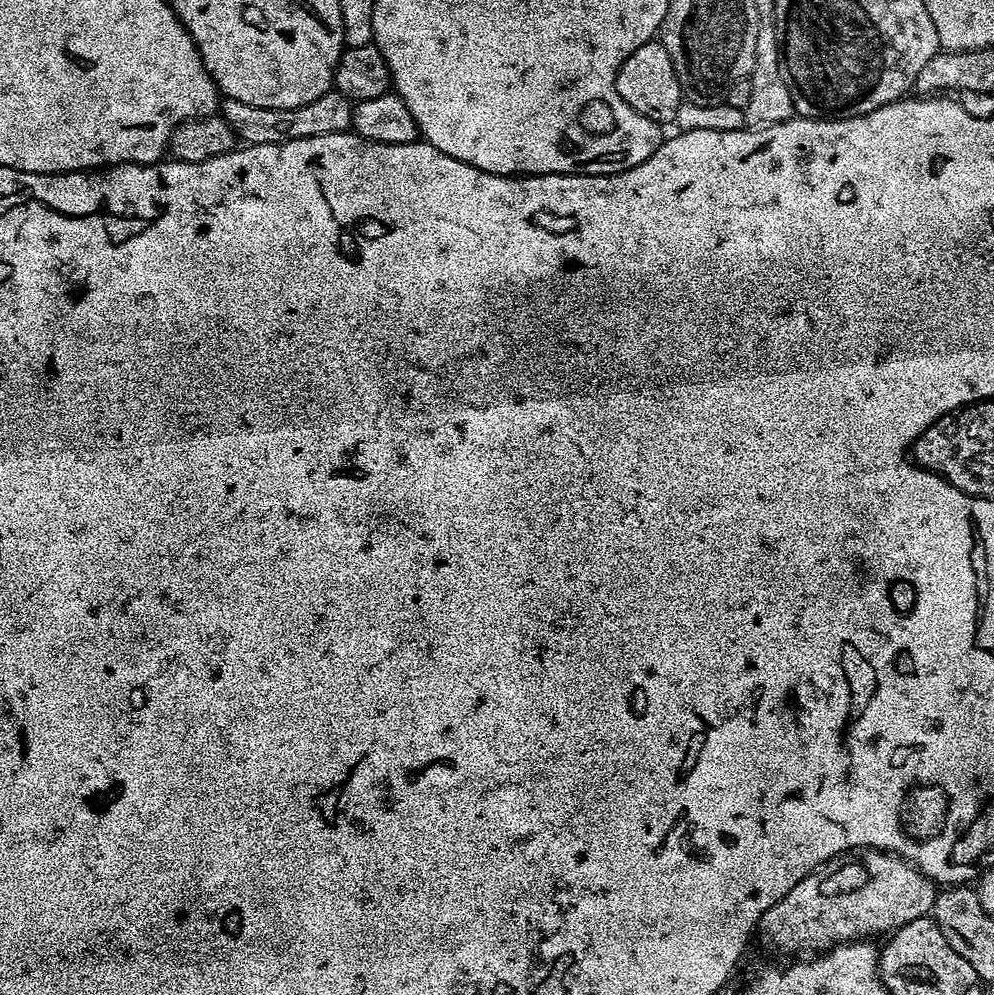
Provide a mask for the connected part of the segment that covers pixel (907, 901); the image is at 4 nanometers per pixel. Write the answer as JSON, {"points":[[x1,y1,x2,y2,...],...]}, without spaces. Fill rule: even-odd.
{"points":[[857,848,841,852,839,856,820,864,810,875,802,878,802,882,798,882,798,886,794,886,790,894,774,902,774,906,770,906,770,910,762,914,758,936,760,932,761,938,780,952,808,954,813,950,827,950,835,948,837,944,891,934,906,926,906,922,914,922,914,918,929,915,937,895,938,888,934,881,929,876,922,875,908,860,893,852,880,852,876,848]]}

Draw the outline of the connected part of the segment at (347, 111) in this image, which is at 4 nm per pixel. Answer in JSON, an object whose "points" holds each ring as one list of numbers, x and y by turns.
{"points":[[330,91,322,94,314,102,306,102,306,106,293,108,263,108,262,106,246,106,246,102,238,102,227,98,218,104,219,115,236,132,237,141,250,144,281,144,294,142,302,138,318,138,318,134,338,134,346,132,352,126,353,101,347,100,342,93]]}

